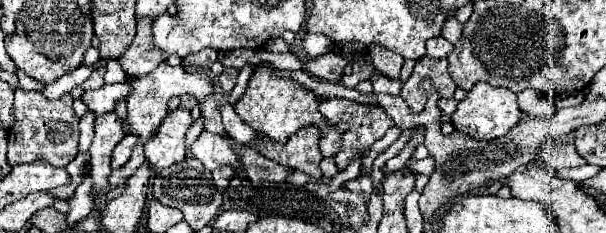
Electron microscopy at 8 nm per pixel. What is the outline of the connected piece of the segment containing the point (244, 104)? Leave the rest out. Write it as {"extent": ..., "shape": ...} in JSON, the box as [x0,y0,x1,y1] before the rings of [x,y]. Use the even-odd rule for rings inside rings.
{"extent":[233,64,341,156],"shape":[[[259,64],[259,68],[255,70],[255,74],[249,80],[245,94],[233,104],[233,110],[247,126],[251,126],[253,130],[265,132],[275,142],[285,142],[299,128],[303,128],[307,124],[315,124],[323,130],[323,138],[319,140],[321,154],[335,156],[341,148],[341,136],[333,126],[329,126],[323,120],[317,106],[319,106],[319,102],[317,102],[315,94],[311,94],[305,86],[301,86],[299,82],[295,82],[291,78],[275,78],[269,64]]]}

